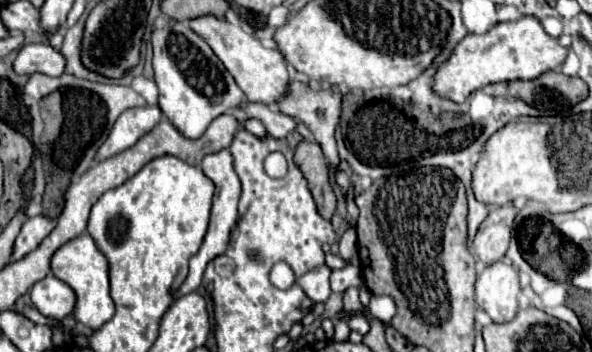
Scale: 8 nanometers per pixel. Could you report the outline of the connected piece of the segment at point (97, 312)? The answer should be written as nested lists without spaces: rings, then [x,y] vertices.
[[[80,234],[78,238],[66,242],[64,246],[60,246],[54,252],[54,256],[52,256],[52,274],[56,278],[60,278],[62,282],[66,282],[76,292],[74,318],[80,324],[88,326],[90,330],[96,330],[112,318],[114,302],[110,298],[110,290],[108,290],[108,274],[110,274],[108,260],[98,250],[98,246],[96,246],[96,242],[92,240],[90,234]]]

